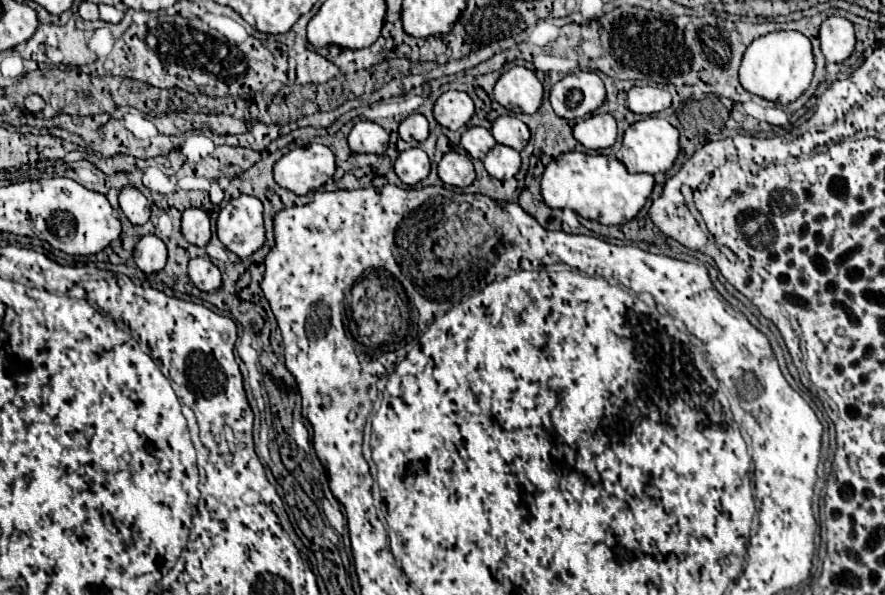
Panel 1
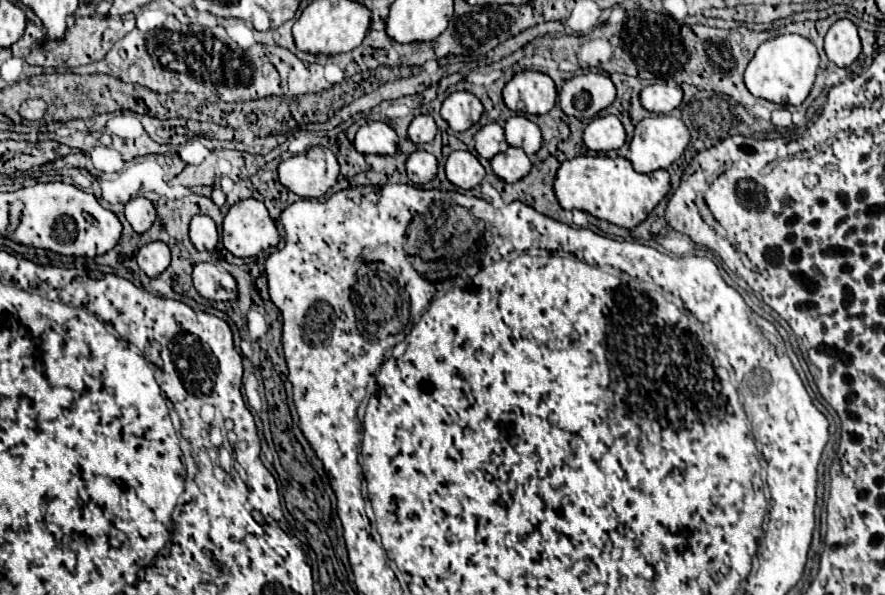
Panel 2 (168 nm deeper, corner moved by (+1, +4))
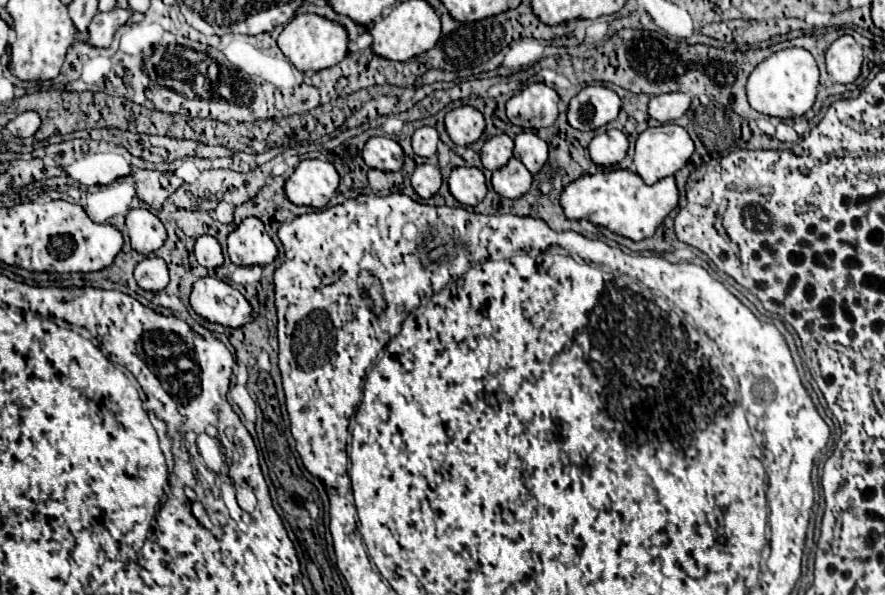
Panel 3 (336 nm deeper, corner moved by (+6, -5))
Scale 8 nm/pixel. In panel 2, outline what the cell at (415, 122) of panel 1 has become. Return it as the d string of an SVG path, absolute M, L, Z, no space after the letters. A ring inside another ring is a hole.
M417 115L409 125L409 139L413 143L429 143L437 135L437 125L429 115Z

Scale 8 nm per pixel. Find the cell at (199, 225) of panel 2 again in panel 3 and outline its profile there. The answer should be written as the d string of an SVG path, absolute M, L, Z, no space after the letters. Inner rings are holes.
M204 234L204 236L196 238L194 254L196 254L196 260L206 268L218 268L224 262L222 248L220 248L218 240L214 236L210 236L210 234Z

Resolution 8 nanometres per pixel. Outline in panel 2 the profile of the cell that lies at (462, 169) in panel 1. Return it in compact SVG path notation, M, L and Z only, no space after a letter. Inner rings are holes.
M453 151L447 159L445 171L447 171L447 179L459 189L473 189L485 177L483 165L469 151Z

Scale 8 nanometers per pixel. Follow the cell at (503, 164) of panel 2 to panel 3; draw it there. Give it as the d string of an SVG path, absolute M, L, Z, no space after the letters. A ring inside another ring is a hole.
M510 158L506 166L498 168L492 174L492 186L504 198L520 198L522 194L528 192L530 184L532 184L532 174L516 158Z

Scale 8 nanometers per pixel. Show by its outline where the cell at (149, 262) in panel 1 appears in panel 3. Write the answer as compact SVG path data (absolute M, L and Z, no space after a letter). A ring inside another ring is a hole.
M148 256L142 262L138 262L134 278L142 290L158 292L168 284L168 266L158 256Z

